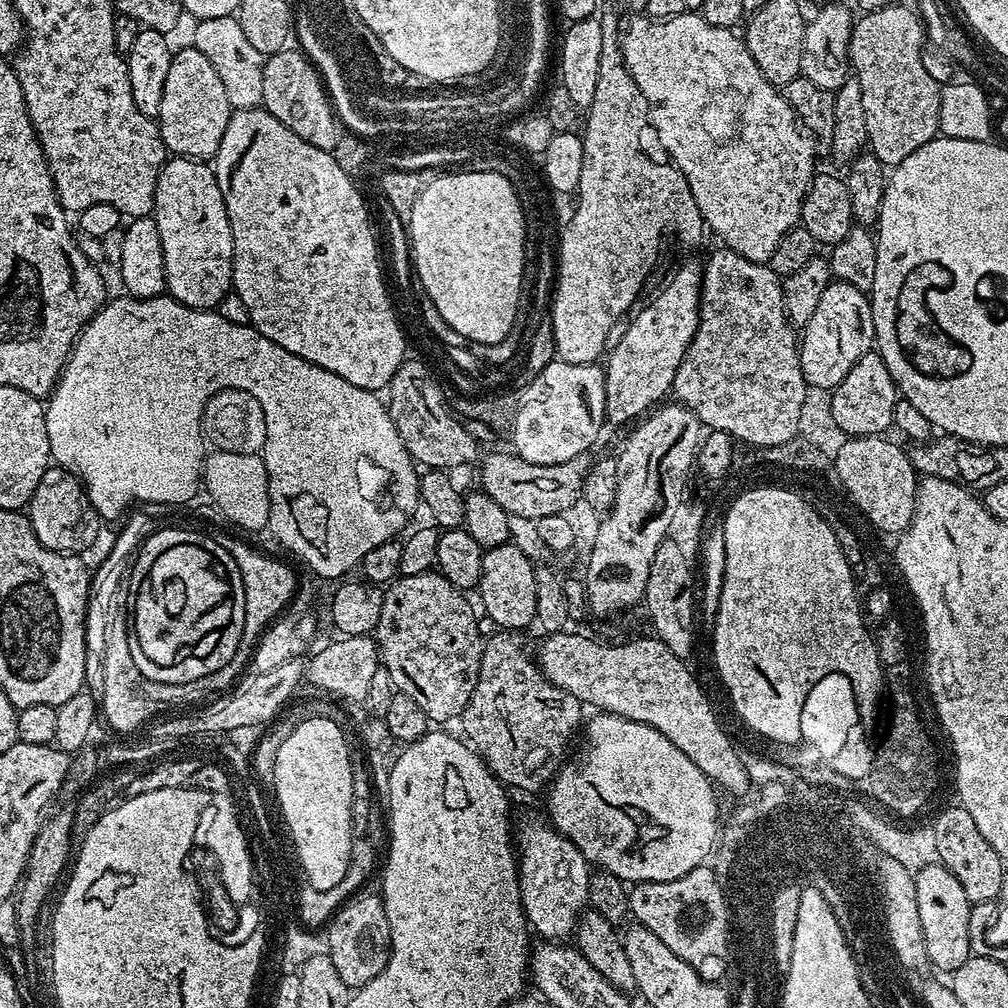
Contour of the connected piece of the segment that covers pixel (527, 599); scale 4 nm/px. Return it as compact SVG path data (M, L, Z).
M511 542L489 548L482 558L482 574L478 585L479 607L500 630L524 630L536 619L536 571L534 562Z

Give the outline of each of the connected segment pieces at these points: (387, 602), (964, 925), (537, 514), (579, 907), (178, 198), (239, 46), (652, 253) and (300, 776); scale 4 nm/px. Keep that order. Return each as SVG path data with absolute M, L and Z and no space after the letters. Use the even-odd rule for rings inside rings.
M433 570L431 572L423 572L422 574L410 574L409 576L400 576L399 578L392 581L391 584L387 585L383 589L384 597L382 598L382 612L381 616L378 618L377 626L374 631L374 639L376 641L376 647L380 649L380 662L383 668L388 671L390 674L390 678L392 679L392 687L397 692L401 692L402 694L406 694L406 698L412 699L416 705L421 708L423 712L428 715L429 721L436 722L436 720L452 720L455 721L461 714L464 713L464 708L470 702L470 694L474 694L474 686L478 682L478 670L480 669L480 663L482 662L482 654L484 653L484 640L482 639L482 635L480 636L480 624L476 621L476 612L477 609L474 607L472 609L472 604L467 600L465 593L461 591L461 589L456 588L452 585L445 576L441 576L439 571Z
M937 862L928 864L916 876L918 890L918 918L922 918L923 933L926 942L926 954L937 970L951 974L970 955L970 910L966 894L958 880Z
M492 452L484 461L481 459L480 464L480 484L479 487L486 494L490 494L490 498L494 498L494 502L498 502L498 506L502 506L502 510L506 510L509 516L517 516L518 518L530 518L531 520L541 520L550 514L564 514L572 508L576 503L581 503L584 495L584 479L590 467L590 460L587 455L575 456L570 458L570 462L562 462L561 464L535 464L534 462L526 462L523 458L508 452Z
M528 820L514 832L518 845L520 905L535 935L537 932L548 942L564 942L575 933L577 920L589 907L590 865L572 840L567 840L551 823L541 820Z
M173 155L165 159L156 183L154 219L162 234L167 295L191 308L212 310L232 291L234 238L226 214L224 189L203 160Z
M235 15L222 18L201 20L192 32L191 47L197 48L214 66L222 86L226 89L226 98L233 110L237 108L259 108L264 103L262 98L262 74L264 73L265 56L246 38L239 19Z
M603 12L598 16L602 26L598 90L594 90L594 102L587 108L586 119L583 121L582 178L580 187L574 193L576 209L573 210L568 225L564 230L562 228L558 236L558 279L550 301L550 325L555 355L575 364L594 364L605 355L608 335L612 331L615 333L616 323L620 319L623 321L637 307L636 299L639 298L648 275L655 270L656 263L660 260L664 232L673 228L677 238L684 244L696 244L706 236L706 225L698 210L698 202L694 202L694 194L690 194L686 178L662 146L648 117L646 98L642 90L638 90L638 82L634 82L624 61L620 49L622 20L620 24L614 13Z
M314 717L308 722L303 722L279 747L270 780L276 787L276 800L280 803L284 824L292 835L290 843L303 879L308 879L305 881L318 890L330 890L330 886L338 886L338 882L342 882L342 874L346 874L346 866L350 862L354 843L354 835L352 836L354 801L348 737L344 736L342 730L329 719Z

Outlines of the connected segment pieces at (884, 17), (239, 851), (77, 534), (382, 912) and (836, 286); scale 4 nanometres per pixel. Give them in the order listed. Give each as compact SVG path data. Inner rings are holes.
M890 2L884 8L874 8L863 13L864 17L857 19L852 25L852 37L850 38L850 68L854 73L858 85L862 88L863 109L866 114L866 134L868 135L867 147L872 155L886 166L895 166L901 164L906 158L910 158L910 154L914 154L914 150L918 150L918 146L926 146L926 142L935 140L940 130L940 119L938 118L938 110L940 109L940 90L942 87L941 81L936 81L932 77L930 69L924 65L924 46L926 47L925 26L922 23L921 17L915 11L911 12L908 8L903 8L902 5L896 2Z
M231 790L223 797L217 796L208 802L199 815L195 827L195 845L198 848L206 848L216 858L222 874L220 880L224 892L234 906L239 906L257 899L255 896L256 890L258 894L258 882L255 877L253 849L251 843L248 844L249 835L243 824L239 807L237 810L234 804L234 799L235 795Z
M50 466L46 474L42 474L42 482L38 482L38 490L34 490L26 515L42 546L69 554L79 554L86 550L94 542L102 525L100 515L88 501L87 491L80 483L80 478L59 466Z
M367 892L351 896L337 908L335 916L326 925L327 955L331 956L334 966L338 966L338 978L342 978L350 990L362 988L382 974L388 961L388 949L392 947L384 901L377 893L375 896Z
M833 282L826 286L822 298L818 298L818 307L810 322L803 325L799 337L800 365L809 389L837 388L850 374L854 362L873 351L876 331L872 317L872 301L862 290L852 284Z

